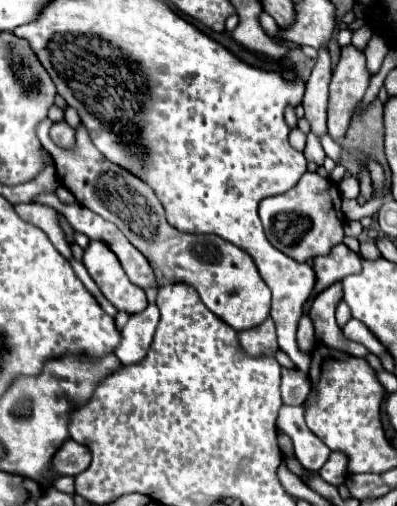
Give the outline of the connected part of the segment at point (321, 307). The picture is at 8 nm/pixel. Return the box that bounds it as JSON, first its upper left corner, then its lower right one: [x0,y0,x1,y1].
[309,282,369,358]

